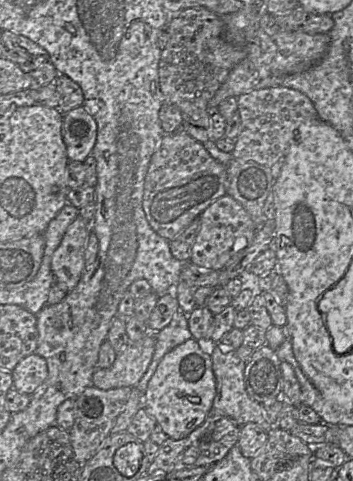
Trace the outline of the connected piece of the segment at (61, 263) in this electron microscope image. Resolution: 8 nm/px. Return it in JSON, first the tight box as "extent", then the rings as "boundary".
{"extent":[52,215,90,293],"boundary":[[[78,215],[52,255],[55,284],[67,293],[76,287],[85,271],[84,255],[90,232],[89,223]]]}

